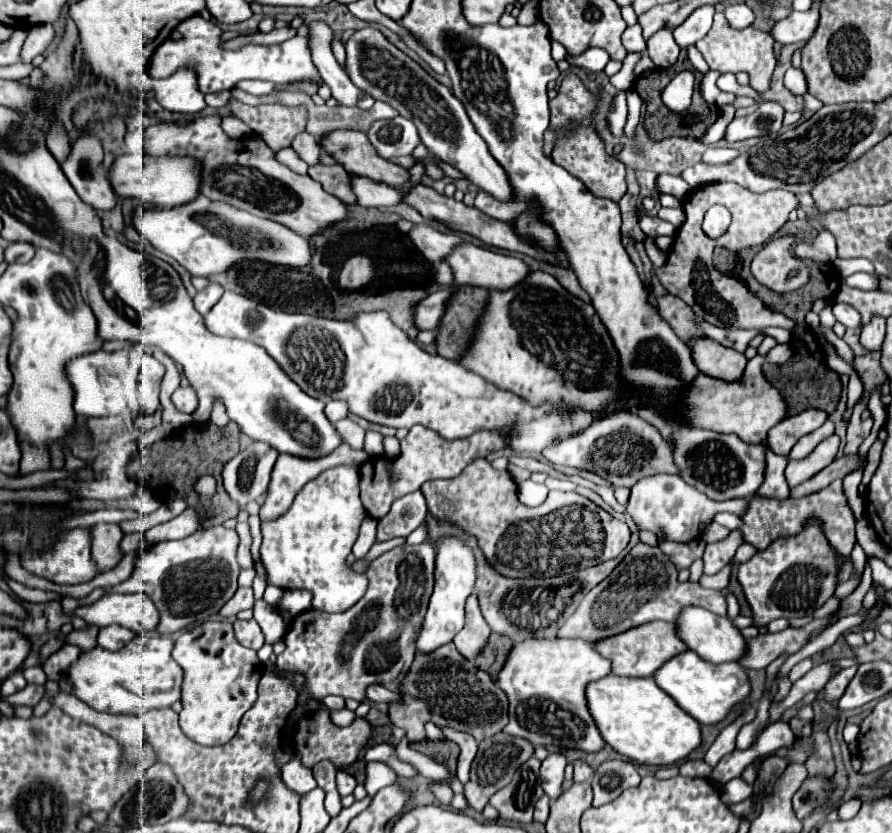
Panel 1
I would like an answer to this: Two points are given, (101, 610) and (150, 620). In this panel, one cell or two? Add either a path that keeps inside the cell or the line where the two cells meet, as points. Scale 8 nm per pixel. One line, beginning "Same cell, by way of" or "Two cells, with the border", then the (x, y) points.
Same cell, by way of (145, 619)

